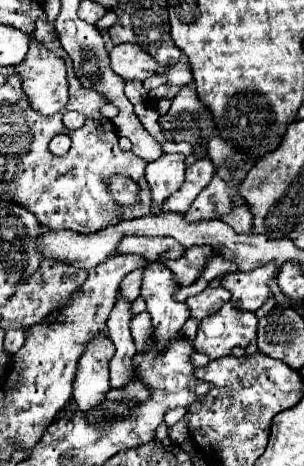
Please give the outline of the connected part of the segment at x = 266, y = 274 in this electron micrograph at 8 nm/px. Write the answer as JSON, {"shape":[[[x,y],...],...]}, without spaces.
{"shape":[[[274,261],[242,273],[228,273],[222,281],[222,285],[232,293],[232,303],[234,307],[246,309],[246,311],[258,311],[270,297],[270,281],[276,279],[278,275],[278,267]]]}

